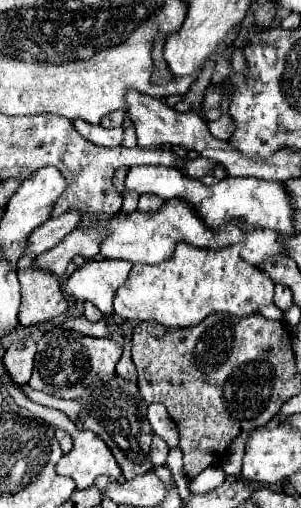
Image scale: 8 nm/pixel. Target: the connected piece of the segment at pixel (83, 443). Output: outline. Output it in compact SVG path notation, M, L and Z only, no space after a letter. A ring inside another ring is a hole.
M79 430L71 438L73 450L57 462L55 470L61 476L71 476L77 484L77 490L93 486L93 480L101 474L113 480L121 476L121 468L115 462L115 456L107 448L107 444L99 440L99 436L89 430Z

